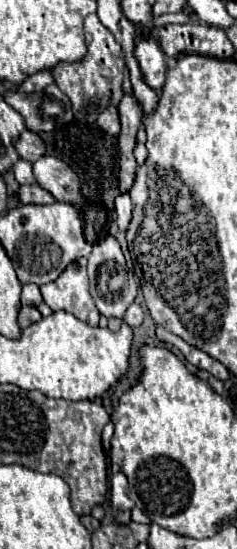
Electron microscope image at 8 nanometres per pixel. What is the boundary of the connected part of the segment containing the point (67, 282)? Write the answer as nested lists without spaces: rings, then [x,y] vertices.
[[[77,259],[55,279],[41,287],[45,303],[53,311],[73,313],[77,319],[85,321],[91,327],[99,323],[99,311],[89,293],[89,277],[87,277],[87,259]]]

